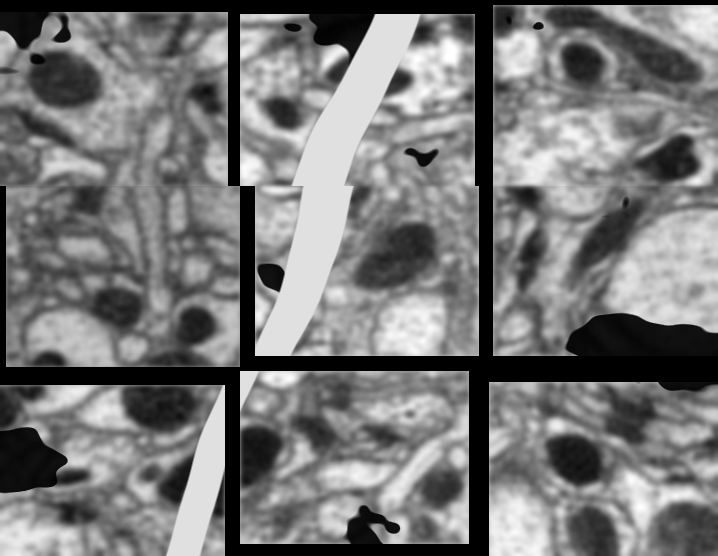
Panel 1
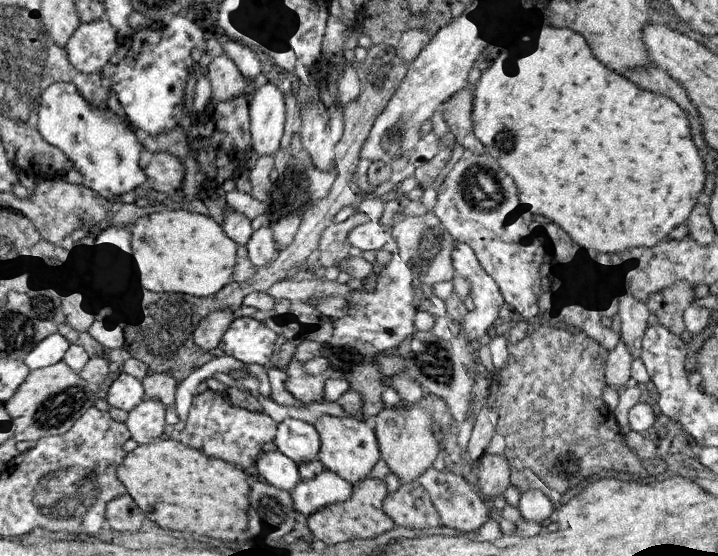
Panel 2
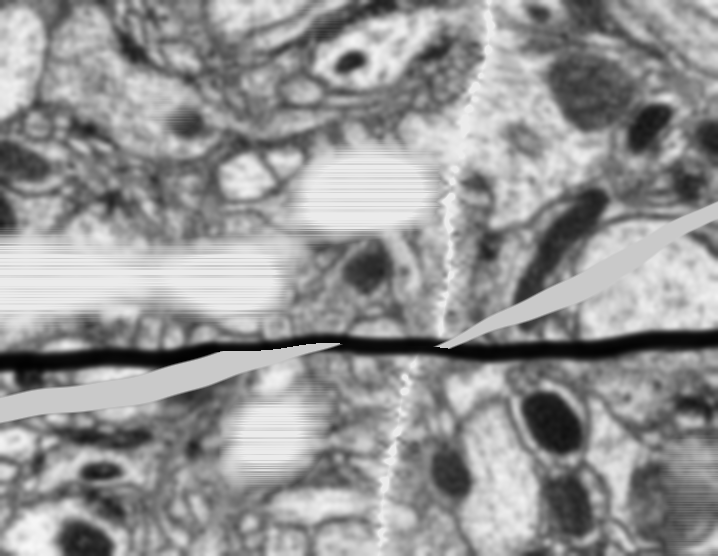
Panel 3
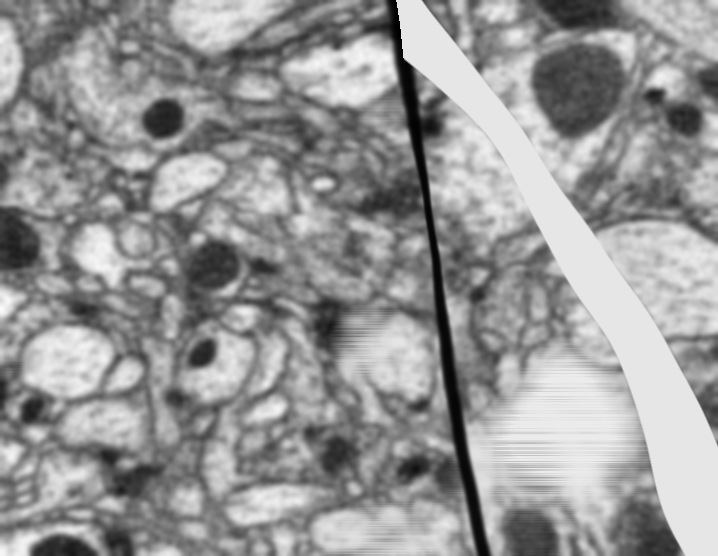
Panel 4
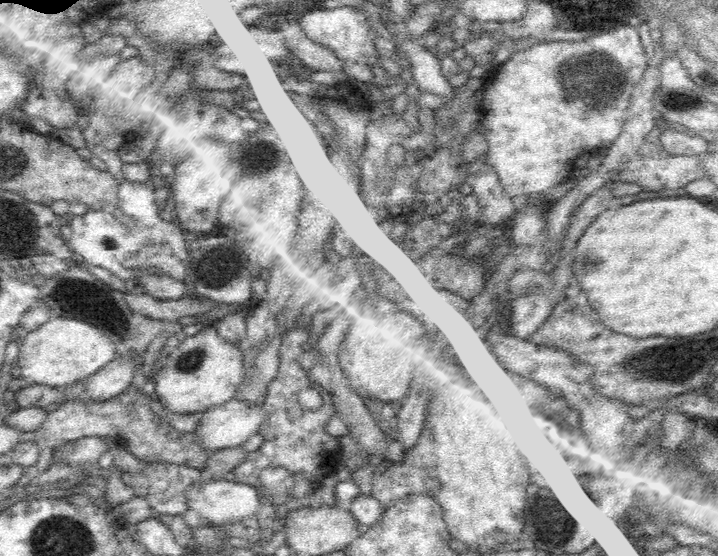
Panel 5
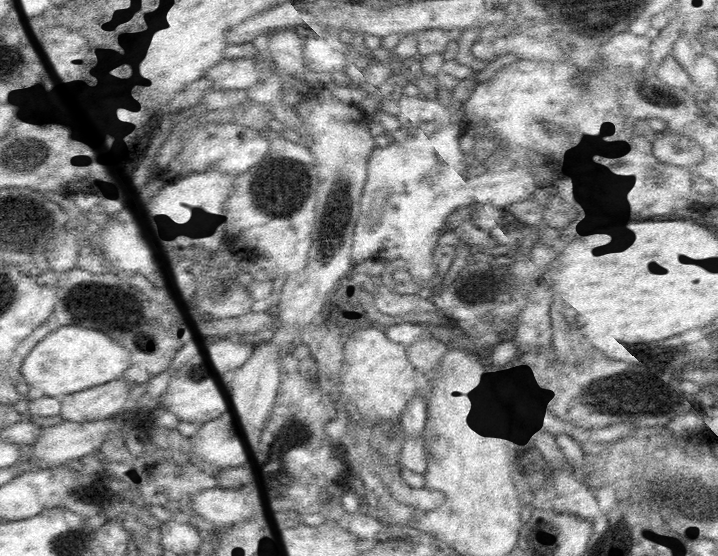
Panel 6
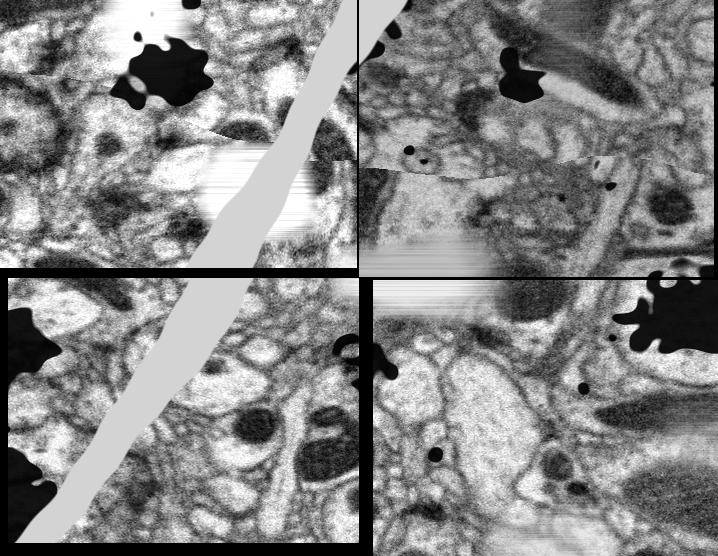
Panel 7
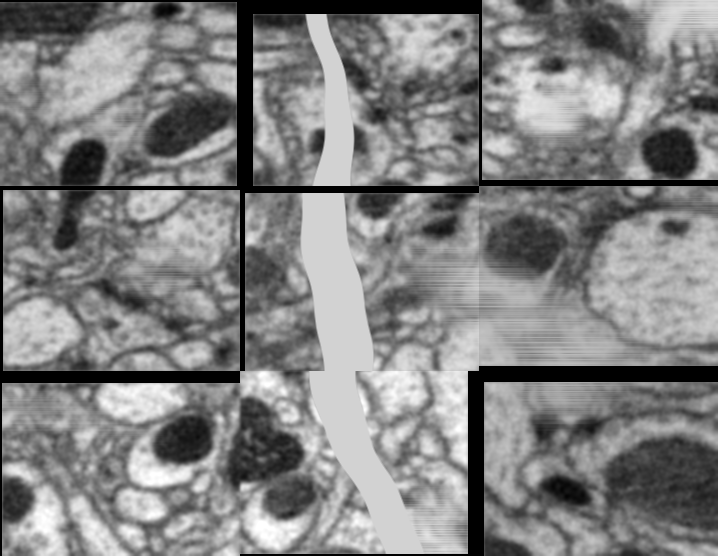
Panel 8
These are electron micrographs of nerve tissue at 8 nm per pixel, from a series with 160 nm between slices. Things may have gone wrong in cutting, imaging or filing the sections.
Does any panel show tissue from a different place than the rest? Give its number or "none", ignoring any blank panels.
2

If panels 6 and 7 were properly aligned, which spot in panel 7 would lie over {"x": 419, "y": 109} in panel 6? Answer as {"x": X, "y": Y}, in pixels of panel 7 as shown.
{"x": 423, "y": 128}

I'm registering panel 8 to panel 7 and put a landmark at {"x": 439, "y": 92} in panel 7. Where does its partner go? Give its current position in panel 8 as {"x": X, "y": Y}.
{"x": 464, "y": 89}

